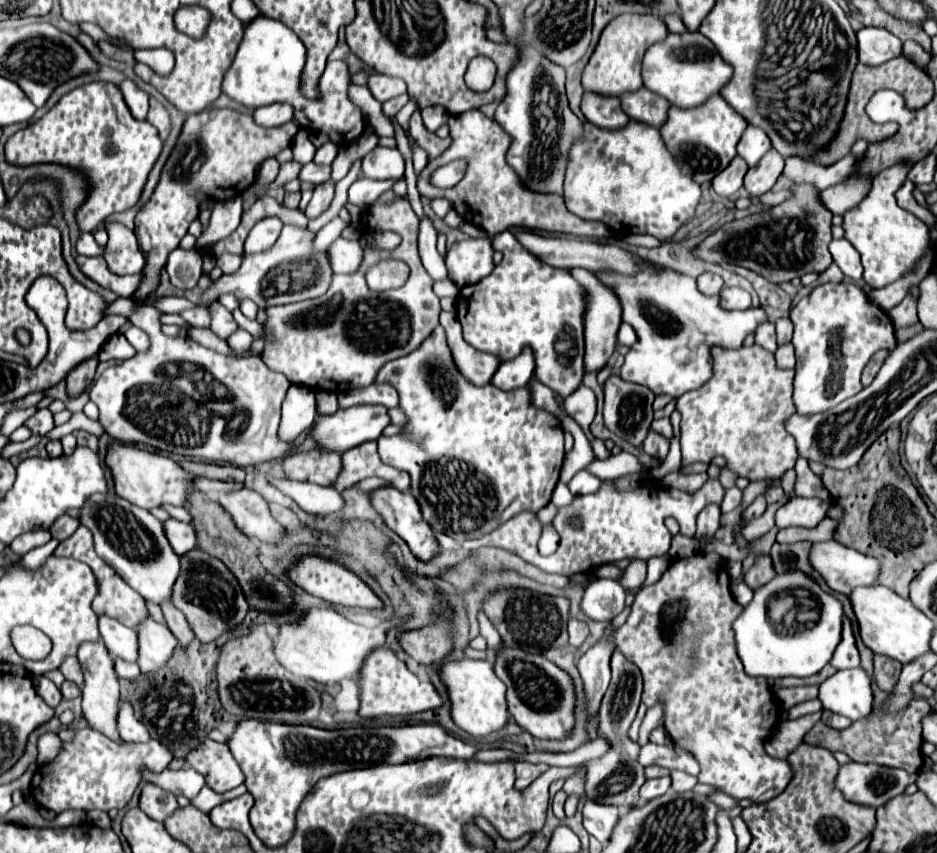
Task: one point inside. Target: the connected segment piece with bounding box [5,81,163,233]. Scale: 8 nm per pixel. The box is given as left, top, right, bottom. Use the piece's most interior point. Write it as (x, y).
(90, 130)

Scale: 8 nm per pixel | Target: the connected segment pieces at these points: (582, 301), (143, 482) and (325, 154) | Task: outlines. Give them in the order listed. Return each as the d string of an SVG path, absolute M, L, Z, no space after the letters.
M511 231L495 235L491 239L495 251L503 253L503 261L493 273L475 285L465 285L457 297L457 317L463 325L463 339L479 351L493 353L503 361L515 359L525 347L535 355L535 377L551 387L561 397L571 395L583 381L583 313L587 309L585 289L567 273L567 269L551 267L521 247Z
M119 441L107 445L105 465L111 469L115 493L119 497L127 499L129 503L143 507L143 509L159 507L163 503L185 507L187 505L187 493L193 491L193 485L189 483L189 479L193 479L191 473L183 471L173 459L163 457L159 453L137 449L135 445L125 445Z
M325 143L325 145L321 145L321 147L317 149L313 161L315 161L317 165L331 165L333 159L335 159L335 155L337 155L337 145L335 145L335 143Z

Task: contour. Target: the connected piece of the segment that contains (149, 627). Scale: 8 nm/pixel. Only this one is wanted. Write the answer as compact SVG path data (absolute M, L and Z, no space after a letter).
M147 617L137 627L137 645L137 665L143 673L149 673L167 665L167 659L173 655L177 647L177 639L165 625Z

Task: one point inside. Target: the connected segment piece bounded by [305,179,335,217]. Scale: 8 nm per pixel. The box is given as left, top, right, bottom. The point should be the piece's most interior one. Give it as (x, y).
(322, 196)

